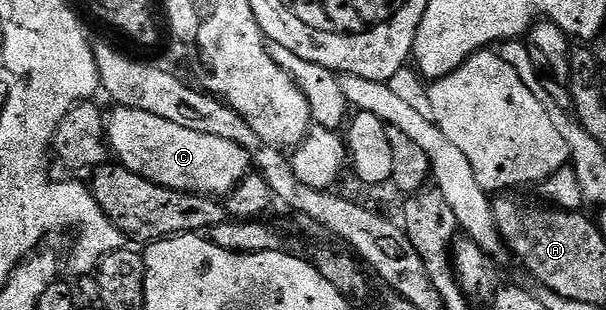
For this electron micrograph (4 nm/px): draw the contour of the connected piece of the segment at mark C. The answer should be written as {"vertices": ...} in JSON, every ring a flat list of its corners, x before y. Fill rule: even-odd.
{"vertices":[[123,105,105,114,104,140,109,152,118,156,117,164,121,168,169,189,205,193,215,199,231,194,245,180,252,165,252,154,240,143,220,139,217,135,204,135,200,131,188,131,188,127,160,119,160,115]]}

